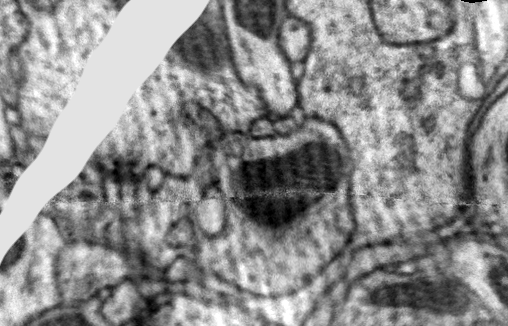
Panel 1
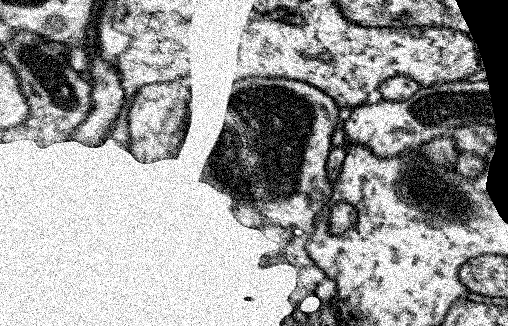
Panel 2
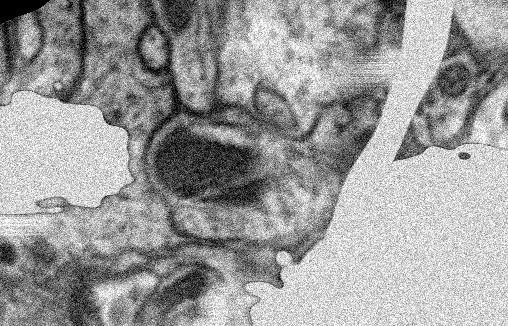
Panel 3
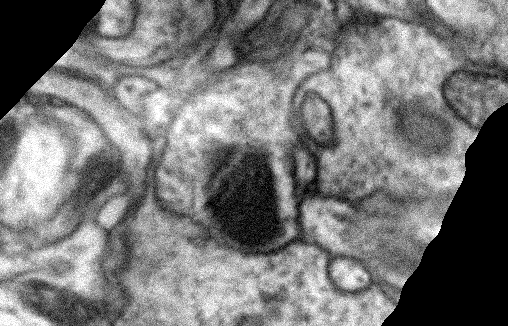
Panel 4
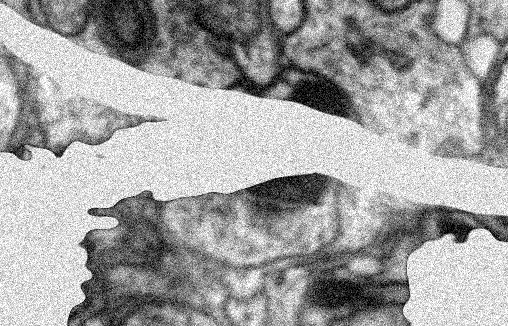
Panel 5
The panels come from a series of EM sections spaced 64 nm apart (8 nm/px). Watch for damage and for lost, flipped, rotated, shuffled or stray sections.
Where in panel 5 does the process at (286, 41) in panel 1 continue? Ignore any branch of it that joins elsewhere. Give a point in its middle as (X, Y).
(286, 11)

